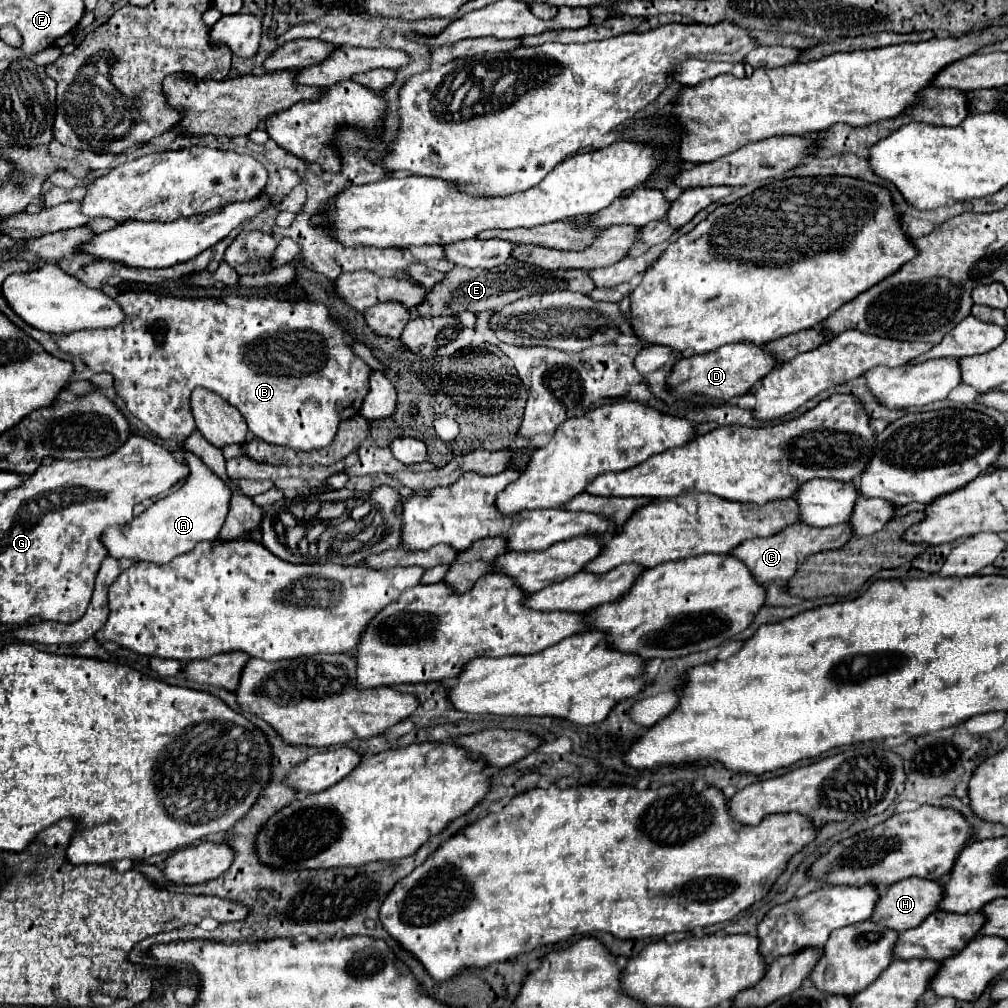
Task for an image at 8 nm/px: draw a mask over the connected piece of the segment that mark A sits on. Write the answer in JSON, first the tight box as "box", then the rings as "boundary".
{"box":[102,451,230,565],"boundary":[[[186,451],[190,477],[176,491],[158,499],[144,513],[134,517],[126,525],[106,527],[102,533],[102,545],[114,559],[134,559],[134,561],[152,561],[158,565],[170,563],[174,557],[194,549],[198,541],[212,541],[218,537],[230,501],[228,485],[214,475],[200,457]]]}

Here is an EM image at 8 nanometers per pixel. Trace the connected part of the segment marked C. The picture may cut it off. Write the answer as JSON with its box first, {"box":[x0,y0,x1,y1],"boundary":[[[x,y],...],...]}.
{"box":[728,523,852,585],"boundary":[[[792,523],[780,533],[772,537],[754,537],[742,541],[736,549],[732,549],[728,555],[740,559],[756,579],[756,583],[766,585],[770,581],[786,581],[794,571],[796,571],[796,559],[798,555],[812,555],[828,549],[840,549],[840,545],[846,545],[852,537],[852,531],[844,525],[832,525],[832,527],[810,527],[810,525],[800,525]]]}

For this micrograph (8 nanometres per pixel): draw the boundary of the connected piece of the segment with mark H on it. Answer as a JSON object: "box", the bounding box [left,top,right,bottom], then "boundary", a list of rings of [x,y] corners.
{"box":[870,877,940,931],"boundary":[[[916,877],[902,879],[888,885],[886,893],[880,895],[870,921],[892,931],[912,929],[936,911],[936,901],[940,901],[940,883]]]}

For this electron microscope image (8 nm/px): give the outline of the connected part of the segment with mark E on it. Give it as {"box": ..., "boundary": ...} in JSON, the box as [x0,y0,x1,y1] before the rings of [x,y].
{"box":[416,261,594,317],"boundary":[[[506,261],[500,267],[492,267],[492,269],[466,269],[466,267],[454,267],[452,271],[448,271],[444,275],[444,279],[440,283],[436,283],[432,289],[428,289],[424,301],[416,307],[420,317],[434,317],[434,315],[460,315],[464,311],[470,311],[474,315],[482,313],[482,311],[490,311],[490,309],[502,309],[504,305],[520,299],[520,297],[528,297],[528,295],[536,295],[536,293],[546,293],[546,291],[554,291],[554,289],[566,289],[566,291],[576,291],[576,293],[590,293],[594,289],[592,279],[584,273],[584,271],[542,271],[542,269],[532,269],[532,265],[520,265],[520,261]]]}

